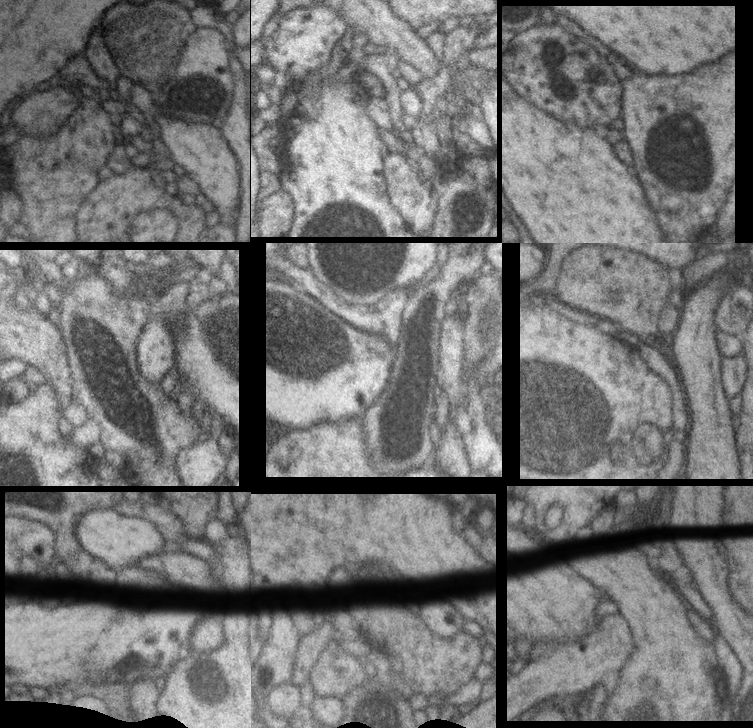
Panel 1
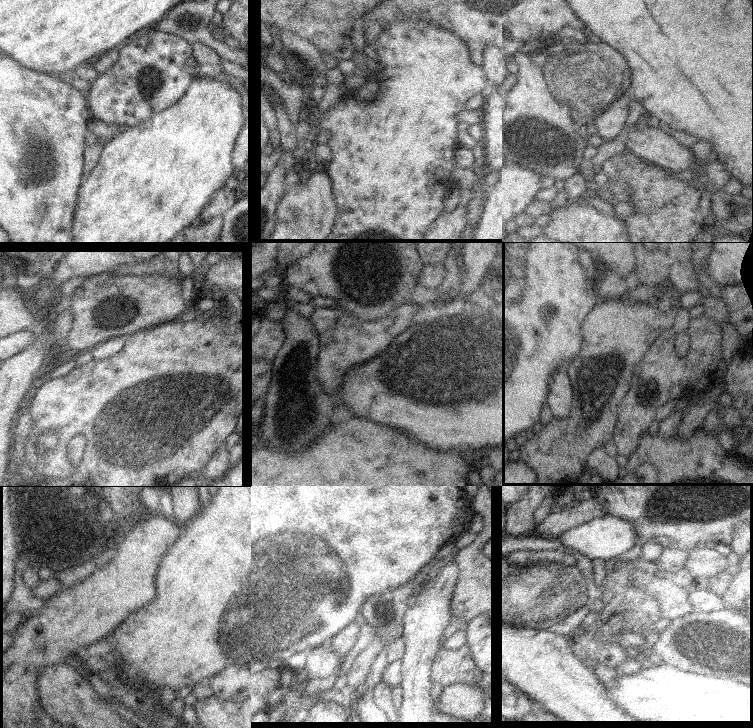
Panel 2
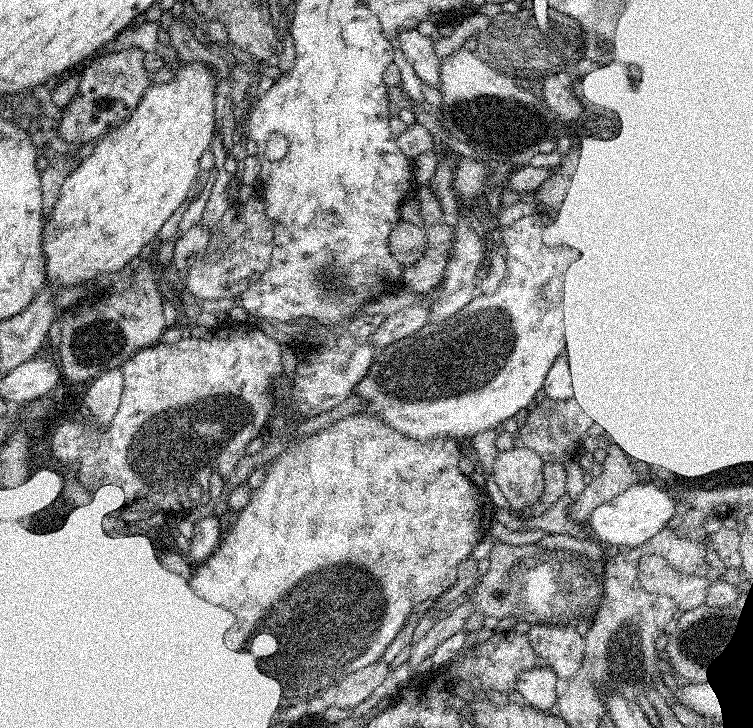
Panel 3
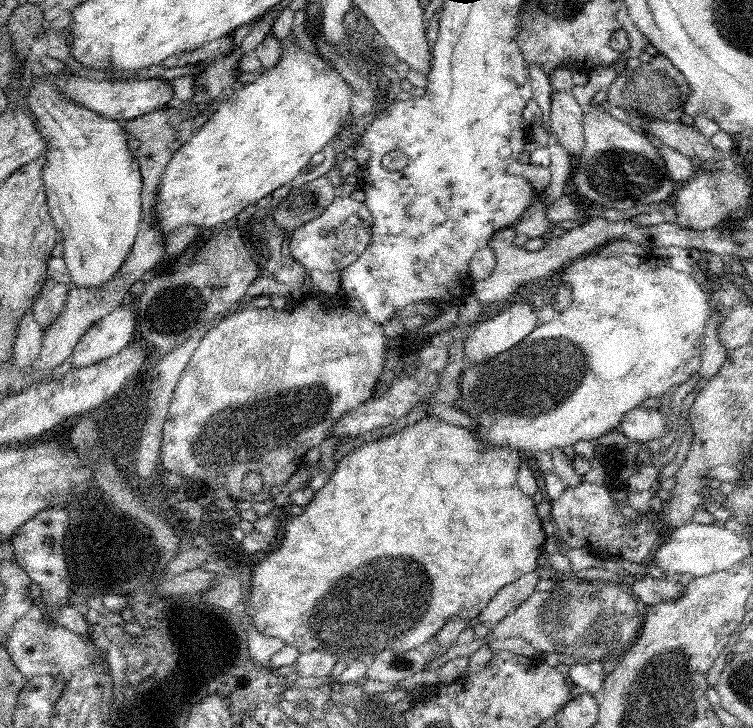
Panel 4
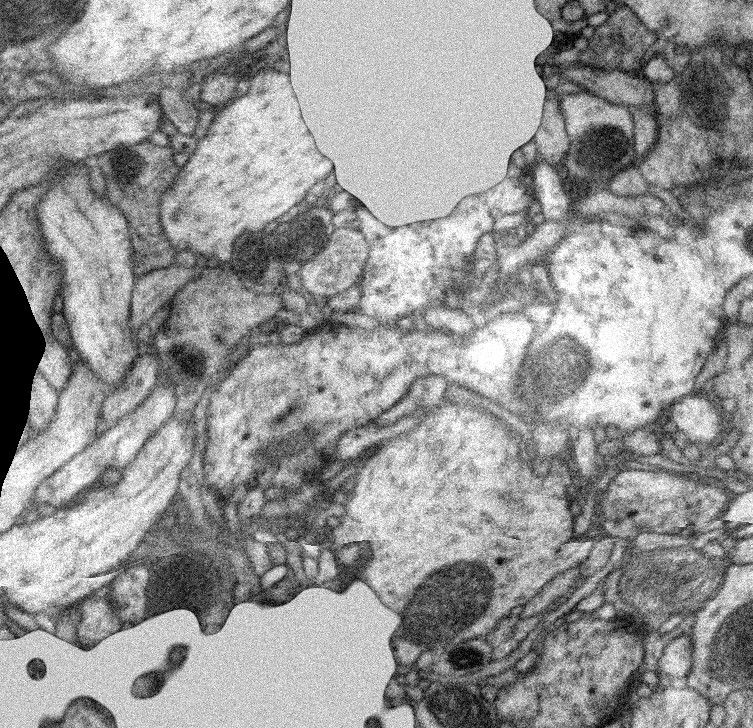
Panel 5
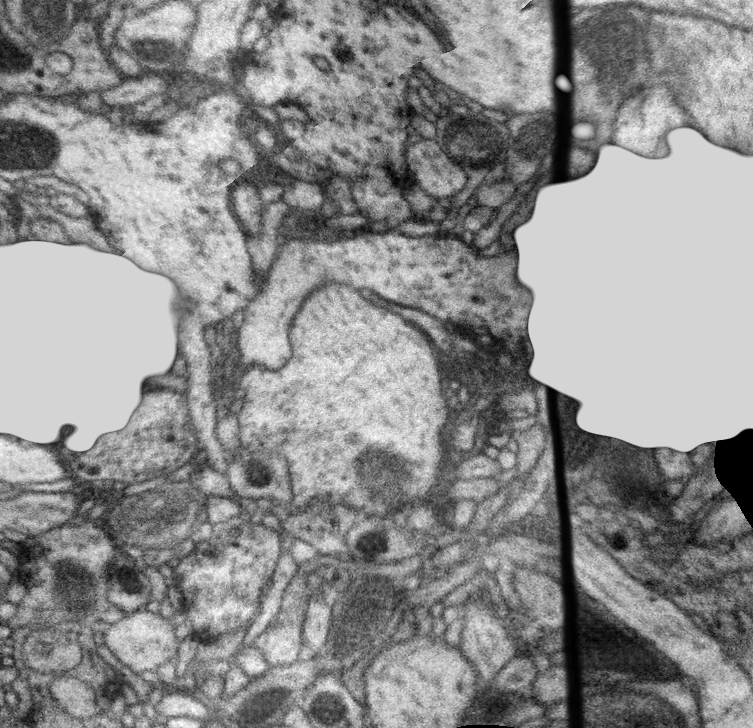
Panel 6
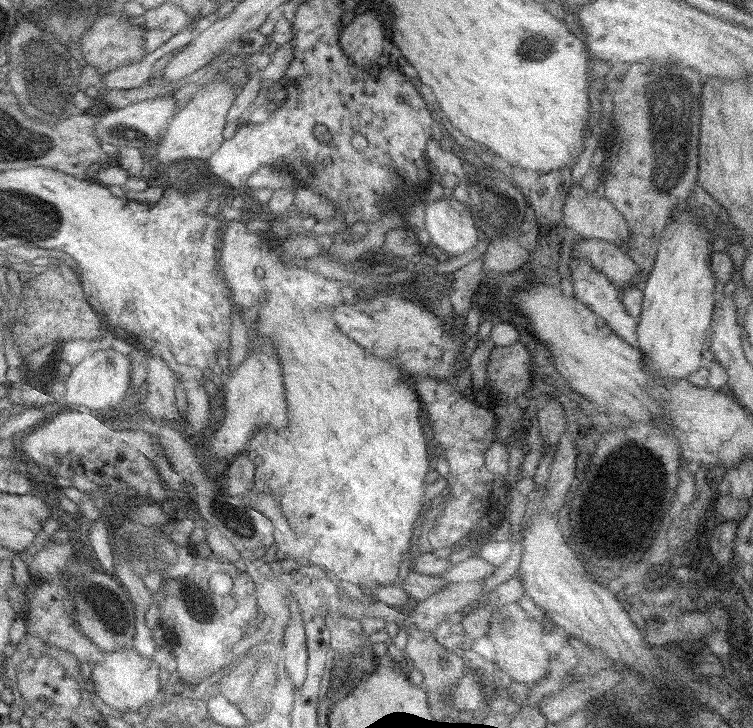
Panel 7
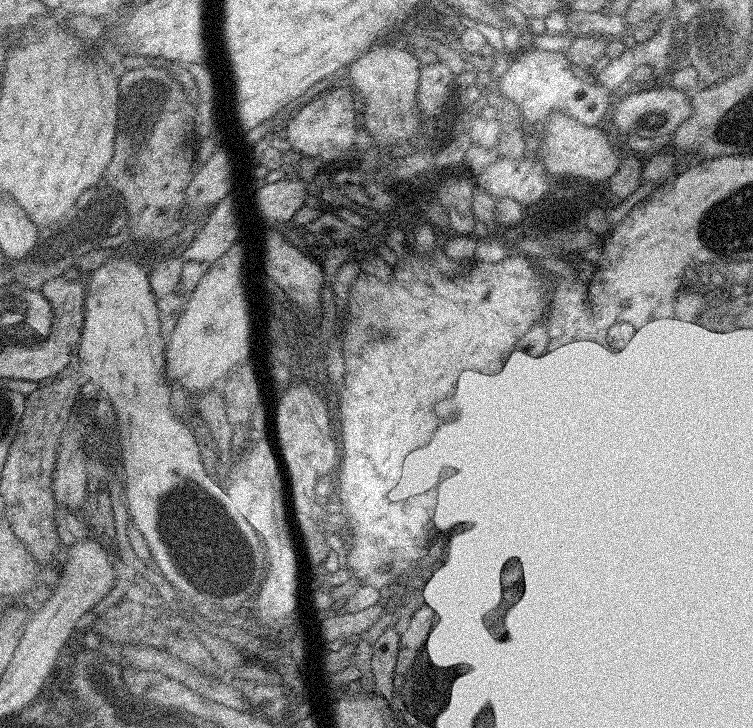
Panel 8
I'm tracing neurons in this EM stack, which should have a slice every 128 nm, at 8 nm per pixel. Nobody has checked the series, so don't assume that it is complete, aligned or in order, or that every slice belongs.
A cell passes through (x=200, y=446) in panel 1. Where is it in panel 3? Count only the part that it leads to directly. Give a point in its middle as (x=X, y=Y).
(x=520, y=473)

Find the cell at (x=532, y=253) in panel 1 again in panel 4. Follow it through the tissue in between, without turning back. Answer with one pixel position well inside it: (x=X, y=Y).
(x=338, y=237)

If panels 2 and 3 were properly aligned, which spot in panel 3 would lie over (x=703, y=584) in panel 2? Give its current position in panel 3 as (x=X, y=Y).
(x=711, y=571)

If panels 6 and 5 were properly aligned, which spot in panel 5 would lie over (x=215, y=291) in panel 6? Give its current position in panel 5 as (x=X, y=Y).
(x=594, y=384)

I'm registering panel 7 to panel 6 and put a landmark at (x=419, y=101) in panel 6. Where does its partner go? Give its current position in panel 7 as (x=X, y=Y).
(x=440, y=152)

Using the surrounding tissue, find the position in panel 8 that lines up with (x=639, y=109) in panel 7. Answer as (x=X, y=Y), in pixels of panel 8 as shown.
(x=169, y=110)

